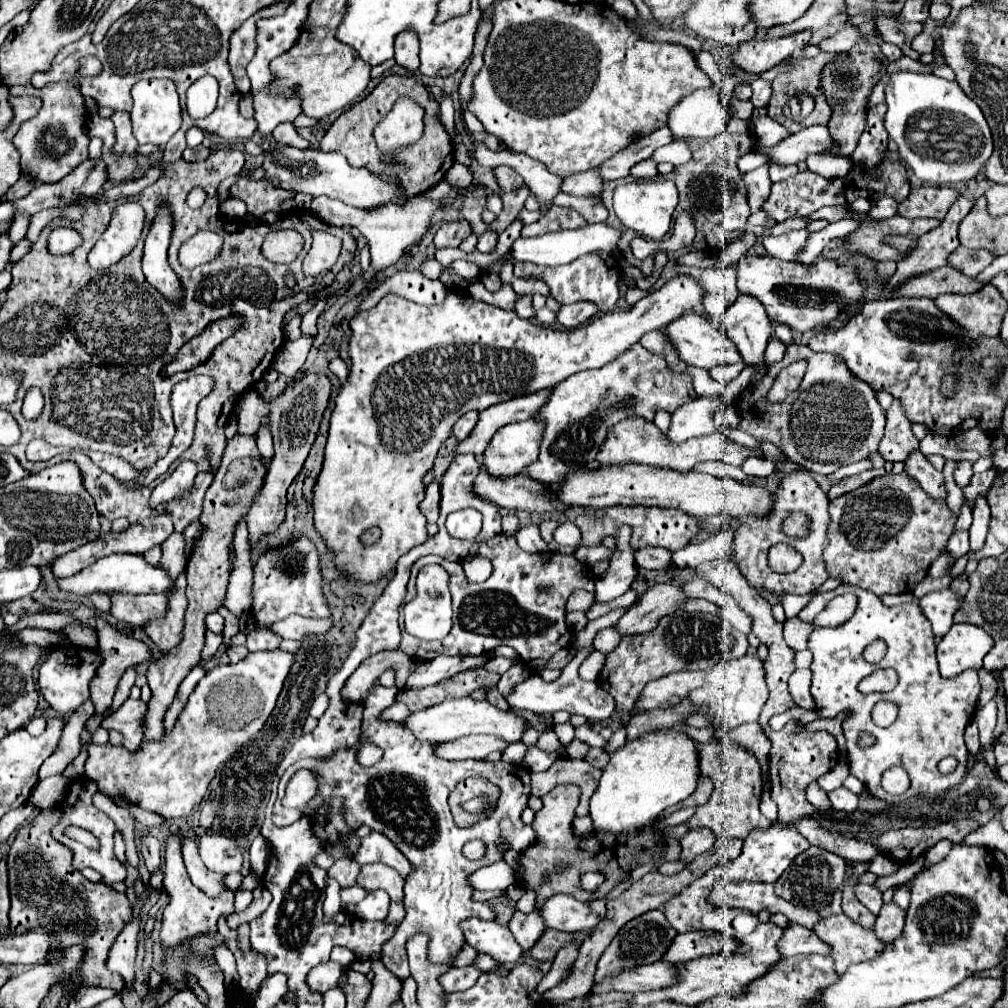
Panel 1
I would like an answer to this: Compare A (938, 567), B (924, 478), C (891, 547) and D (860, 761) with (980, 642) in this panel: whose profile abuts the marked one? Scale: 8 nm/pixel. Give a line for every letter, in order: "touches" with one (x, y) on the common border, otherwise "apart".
A: apart
B: apart
C: apart
D: touches (950, 676)

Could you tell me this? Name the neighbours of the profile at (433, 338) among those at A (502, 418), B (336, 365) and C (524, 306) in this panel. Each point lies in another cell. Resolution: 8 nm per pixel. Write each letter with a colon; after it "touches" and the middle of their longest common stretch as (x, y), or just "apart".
A: touches (513, 397)
B: touches (348, 375)
C: touches (522, 318)

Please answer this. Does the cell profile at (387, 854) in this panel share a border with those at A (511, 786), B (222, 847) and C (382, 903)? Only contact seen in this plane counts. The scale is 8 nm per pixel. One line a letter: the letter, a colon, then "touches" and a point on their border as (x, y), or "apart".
A: touches (398, 850)
B: apart
C: apart

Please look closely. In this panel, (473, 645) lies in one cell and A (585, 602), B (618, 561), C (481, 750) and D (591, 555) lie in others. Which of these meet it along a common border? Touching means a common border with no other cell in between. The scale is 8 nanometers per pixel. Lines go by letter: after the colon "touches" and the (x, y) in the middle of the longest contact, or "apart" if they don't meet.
A: touches (572, 592)
B: touches (595, 584)
C: apart
D: touches (580, 560)

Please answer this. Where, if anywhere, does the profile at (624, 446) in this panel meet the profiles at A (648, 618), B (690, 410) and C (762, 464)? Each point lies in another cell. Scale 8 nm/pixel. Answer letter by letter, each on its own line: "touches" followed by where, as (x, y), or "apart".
A: apart
B: touches (688, 438)
C: touches (751, 455)

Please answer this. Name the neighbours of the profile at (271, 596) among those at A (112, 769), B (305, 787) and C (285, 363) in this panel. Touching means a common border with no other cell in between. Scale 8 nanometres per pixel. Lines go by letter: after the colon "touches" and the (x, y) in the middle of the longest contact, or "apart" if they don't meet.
A: touches (263, 650)
B: apart
C: apart

